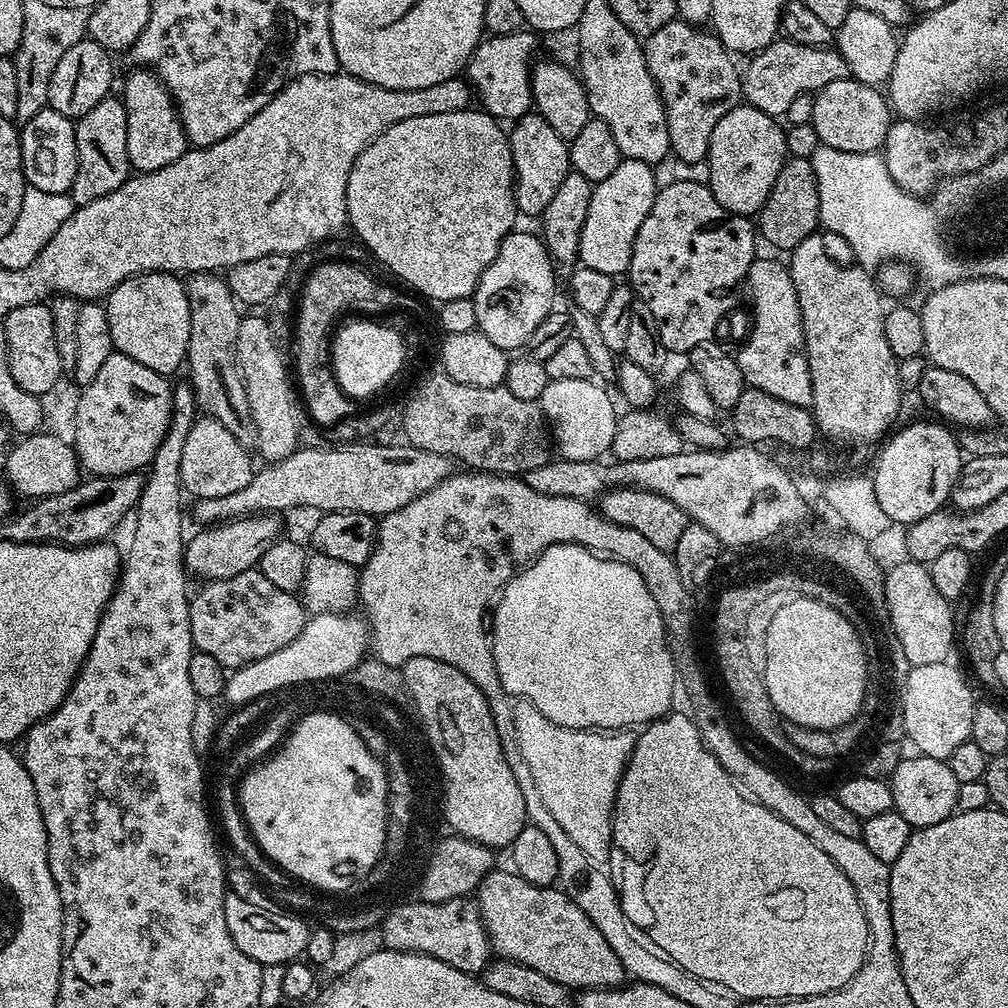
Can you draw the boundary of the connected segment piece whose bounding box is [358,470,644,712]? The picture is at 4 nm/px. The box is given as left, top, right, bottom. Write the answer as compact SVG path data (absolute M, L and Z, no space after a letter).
M475 470L460 471L446 477L434 490L414 498L414 502L410 502L404 508L394 510L379 521L376 529L376 549L370 554L368 561L359 569L360 595L358 600L362 608L364 604L365 610L363 609L363 611L370 623L370 634L374 639L374 656L377 659L389 663L392 667L400 668L410 658L418 658L419 656L438 658L438 662L446 662L450 666L454 666L454 670L462 670L462 674L466 674L466 678L470 678L476 683L478 690L482 690L482 694L488 699L492 711L500 712L502 702L509 695L505 690L498 690L498 686L496 686L500 679L492 657L490 632L486 627L486 617L489 615L490 605L493 603L494 597L503 592L505 586L512 581L513 576L519 569L531 564L537 556L540 556L552 544L581 544L584 548L589 548L592 552L600 554L600 544L608 544L608 536L620 536L620 544L644 544L644 536L638 534L638 530L630 530L610 522L606 517L601 516L591 503L575 500L572 496L550 496L547 492L539 492L520 476L502 476Z

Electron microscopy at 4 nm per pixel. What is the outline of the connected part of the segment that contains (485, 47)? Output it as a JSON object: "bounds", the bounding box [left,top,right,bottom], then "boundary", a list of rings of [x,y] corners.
{"bounds":[466,30,537,122],"boundary":[[[521,30],[505,36],[488,34],[472,51],[472,57],[466,65],[466,79],[475,99],[476,96],[480,99],[479,107],[488,115],[504,122],[515,122],[521,116],[529,115],[532,104],[530,61],[533,59],[536,39],[537,33],[532,30]]]}

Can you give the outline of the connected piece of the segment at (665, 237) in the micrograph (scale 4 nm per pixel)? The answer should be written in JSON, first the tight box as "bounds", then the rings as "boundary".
{"bounds":[626,180,758,353],"boundary":[[[672,180],[671,182],[668,182],[668,185],[666,185],[665,188],[663,185],[663,187],[661,187],[659,191],[657,191],[656,197],[654,198],[654,206],[650,206],[650,214],[646,214],[646,222],[642,222],[642,227],[638,229],[638,238],[634,238],[634,250],[632,251],[632,257],[630,258],[630,266],[628,267],[626,273],[626,280],[627,283],[632,285],[632,290],[636,293],[637,297],[644,300],[646,302],[646,306],[650,306],[650,314],[654,314],[654,322],[658,322],[658,334],[662,334],[662,346],[666,346],[669,353],[691,353],[691,350],[694,346],[709,343],[709,341],[711,341],[713,337],[715,337],[712,335],[715,334],[716,327],[718,327],[720,324],[720,319],[722,319],[723,316],[726,315],[728,312],[728,295],[730,295],[731,292],[739,286],[739,284],[741,287],[742,281],[745,279],[745,277],[747,277],[748,271],[750,270],[752,261],[757,259],[758,252],[756,252],[756,240],[758,241],[758,232],[757,229],[754,227],[753,221],[747,216],[739,216],[738,214],[734,214],[730,210],[726,210],[726,206],[722,206],[722,202],[718,202],[718,198],[714,198],[714,194],[707,184],[699,184],[698,182],[678,182],[677,180]]]}

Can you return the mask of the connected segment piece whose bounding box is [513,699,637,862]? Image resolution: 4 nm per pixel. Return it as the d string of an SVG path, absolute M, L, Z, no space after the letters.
M522 699L513 703L513 716L520 753L530 768L543 805L589 861L604 862L600 860L614 852L612 811L637 733L632 728L563 728L550 722L529 700Z

